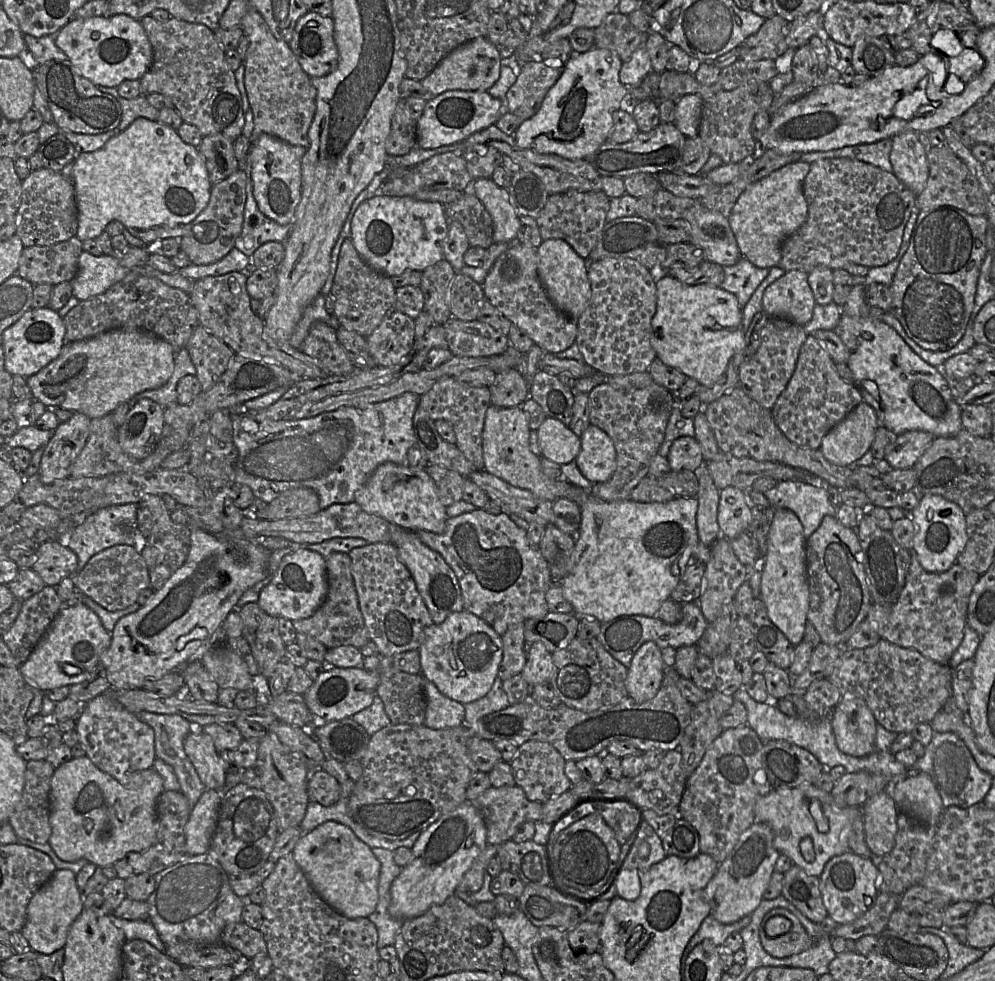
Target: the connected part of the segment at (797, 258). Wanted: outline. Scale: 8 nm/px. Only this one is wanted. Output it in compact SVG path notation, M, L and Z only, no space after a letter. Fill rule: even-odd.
M820 159L811 164L803 191L808 203L808 217L782 244L779 266L784 271L801 270L810 273L819 266L835 270L844 269L848 264L879 267L890 263L898 255L905 225L916 209L916 196L893 172L855 159Z

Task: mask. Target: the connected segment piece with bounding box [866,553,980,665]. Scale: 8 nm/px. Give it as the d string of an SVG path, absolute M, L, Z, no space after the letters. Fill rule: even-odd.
M912 553L905 586L897 602L892 606L872 603L866 620L881 639L917 650L922 656L941 665L949 665L963 640L970 595L979 578L978 573L957 563L945 572L928 572Z

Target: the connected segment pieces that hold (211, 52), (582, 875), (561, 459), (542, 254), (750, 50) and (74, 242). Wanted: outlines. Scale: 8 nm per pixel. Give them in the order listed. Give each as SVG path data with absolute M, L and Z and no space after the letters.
M150 15L145 16L142 19L139 20L142 27L145 30L145 33L149 39L149 42L153 49L153 62L149 70L142 76L140 81L140 93L141 95L148 95L150 93L160 93L162 95L165 95L168 97L173 105L174 109L179 113L179 115L182 117L182 119L190 123L192 125L195 125L200 133L205 136L214 135L214 134L221 134L231 141L234 141L239 136L242 135L243 127L245 124L245 113L243 111L242 107L242 99L240 95L240 91L236 84L235 74L234 71L231 70L228 63L225 60L225 51L222 49L222 47L217 42L214 31L206 27L202 24L196 24L196 23L189 23L186 21L178 20L174 17L171 17L165 22L158 22L155 19L153 19Z
M600 814L578 819L555 838L553 846L550 850L551 867L556 881L578 895L599 894L600 898L612 886L621 870L621 867L616 868L621 845Z
M546 417L537 430L542 456L559 465L575 461L581 438L558 419Z
M560 239L545 240L537 248L538 275L551 302L575 321L588 307L591 299L591 284L588 265L574 249Z
M779 15L765 20L761 28L740 46L739 58L743 60L775 60L788 48L790 22Z
M76 236L53 245L24 247L17 274L33 285L72 281L78 271L82 243Z

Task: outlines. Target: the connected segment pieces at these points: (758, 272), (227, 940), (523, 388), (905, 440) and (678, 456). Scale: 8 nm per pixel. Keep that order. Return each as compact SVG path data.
M745 257L732 266L725 266L721 288L734 294L741 308L745 306L754 291L767 277L770 269L759 268Z
M243 920L225 926L220 943L236 949L242 956L252 959L257 954L268 954L262 933Z
M518 369L496 373L495 381L489 390L491 404L498 407L521 407L528 398L528 385Z
M921 430L893 435L893 440L886 447L885 459L893 469L913 468L934 438L931 433Z
M695 437L676 439L667 456L671 471L695 471L704 461L702 449Z

